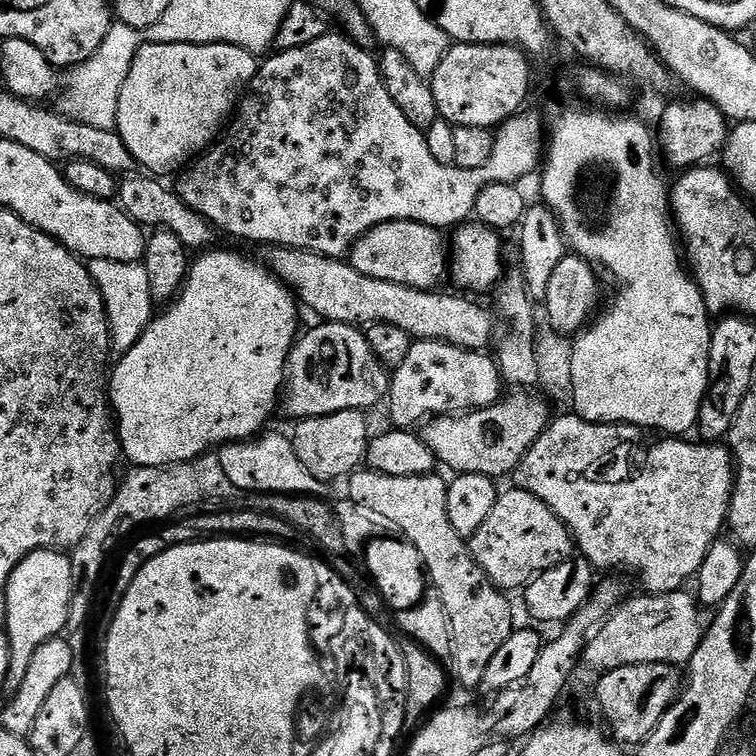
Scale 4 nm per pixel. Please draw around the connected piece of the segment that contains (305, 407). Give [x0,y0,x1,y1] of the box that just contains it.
[282,322,390,421]

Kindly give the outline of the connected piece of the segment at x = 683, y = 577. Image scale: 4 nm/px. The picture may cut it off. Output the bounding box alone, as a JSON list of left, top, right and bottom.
[514,415,736,594]

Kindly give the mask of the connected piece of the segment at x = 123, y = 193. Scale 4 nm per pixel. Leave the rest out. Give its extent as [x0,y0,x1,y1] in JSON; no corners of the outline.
[118,174,218,250]

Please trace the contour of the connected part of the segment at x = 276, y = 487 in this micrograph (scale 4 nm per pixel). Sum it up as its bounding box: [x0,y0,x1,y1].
[218,431,329,497]

